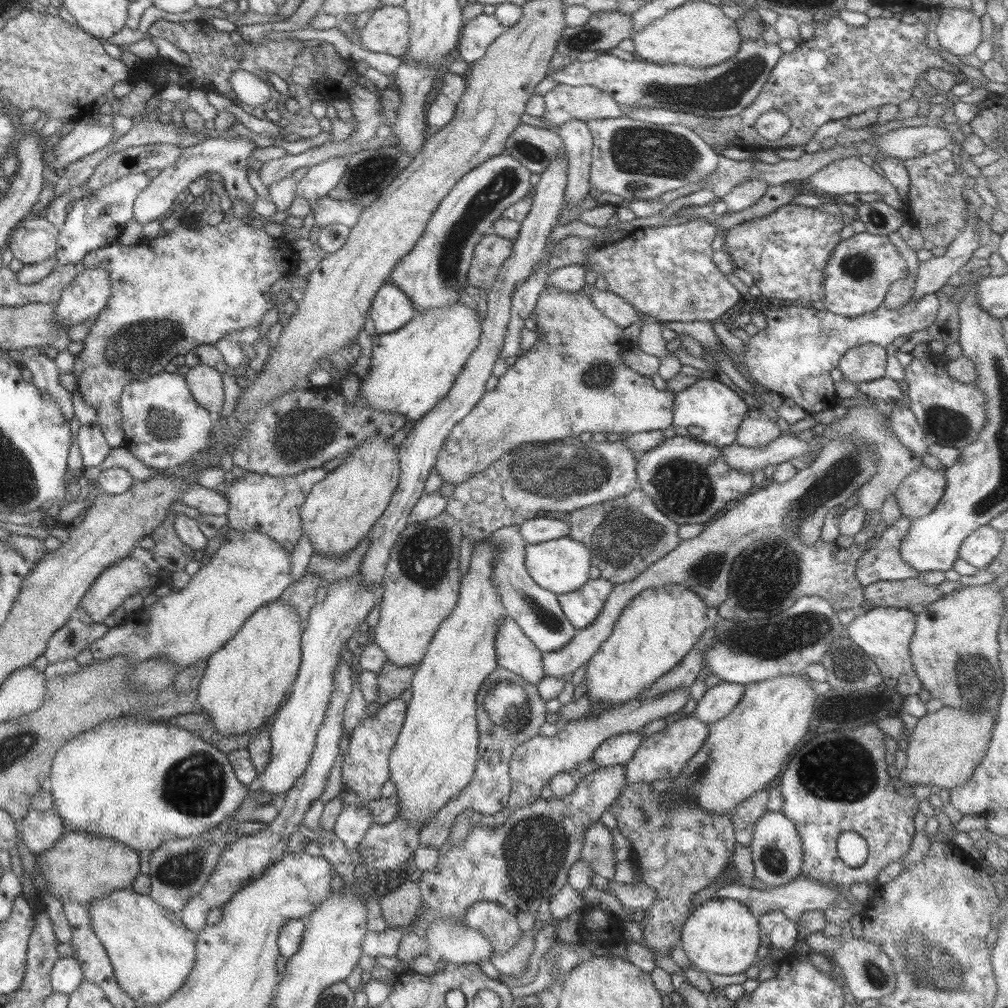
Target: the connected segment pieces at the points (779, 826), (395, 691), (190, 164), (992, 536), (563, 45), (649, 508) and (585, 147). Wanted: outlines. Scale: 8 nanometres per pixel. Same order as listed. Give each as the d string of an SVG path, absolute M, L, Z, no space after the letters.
M766 811L755 821L749 844L754 877L767 887L784 885L800 875L802 864L801 841L793 822L781 812Z
M387 660L381 665L376 672L377 700L374 702L379 706L377 709L399 698L399 694L410 687L410 680L416 665L413 663L407 666L395 666Z
M243 137L223 141L222 139L210 139L200 144L181 149L181 155L177 161L166 168L161 169L157 176L153 177L147 186L139 192L132 204L132 217L140 225L166 216L175 208L175 196L187 189L187 184L196 178L203 177L205 172L215 172L223 179L223 191L231 201L241 199L251 204L255 201L256 194L247 181L247 167L251 166L251 153L255 149L256 141Z
M981 526L969 533L961 542L957 558L967 562L977 571L985 568L996 558L1002 546L1003 536L989 526Z
M595 12L588 23L577 28L566 27L556 45L556 54L568 56L583 50L609 52L632 32L631 18L621 12Z
M638 488L601 505L565 513L551 511L547 516L569 526L567 537L588 548L590 564L599 569L601 578L615 585L637 577L642 570L666 556L681 542L676 533L678 526L656 510L649 496Z
M568 120L556 128L566 158L566 187L562 208L575 208L589 192L592 137L586 122Z

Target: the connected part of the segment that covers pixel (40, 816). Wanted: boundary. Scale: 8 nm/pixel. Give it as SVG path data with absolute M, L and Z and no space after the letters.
M53 808L45 811L27 809L25 816L16 823L18 840L25 844L29 852L37 854L51 848L66 831L61 817Z

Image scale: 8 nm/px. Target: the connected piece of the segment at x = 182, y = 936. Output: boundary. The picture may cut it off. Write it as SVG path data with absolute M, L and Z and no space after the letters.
M131 888L111 891L103 899L91 901L86 908L91 920L89 928L106 952L118 988L135 1002L136 1007L156 1006L180 988L194 962L197 934L181 924L179 914L161 908L148 894L137 894Z

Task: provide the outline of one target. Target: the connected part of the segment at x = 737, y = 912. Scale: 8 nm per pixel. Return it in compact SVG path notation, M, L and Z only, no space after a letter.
M711 898L685 919L678 945L694 970L708 975L729 976L745 973L755 963L759 933L757 918L746 906L729 899Z

